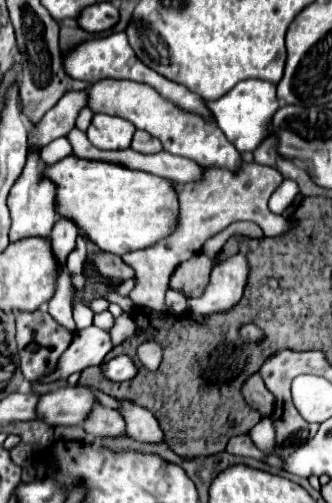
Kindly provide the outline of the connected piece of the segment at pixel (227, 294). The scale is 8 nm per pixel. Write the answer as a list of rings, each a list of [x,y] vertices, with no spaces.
[[[238,252],[228,260],[214,264],[210,284],[202,298],[188,300],[188,310],[200,316],[212,316],[216,312],[228,312],[244,296],[244,284],[248,282],[246,254]]]

